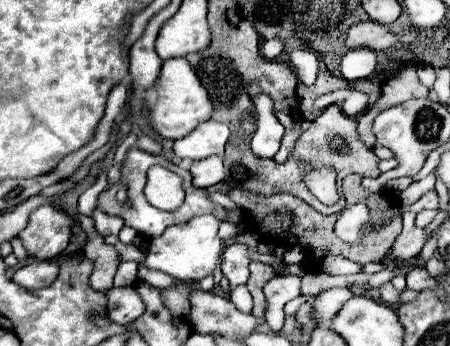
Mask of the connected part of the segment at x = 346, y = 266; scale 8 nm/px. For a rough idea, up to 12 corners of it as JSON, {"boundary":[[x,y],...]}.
{"boundary":[[327,258],[325,274],[357,274],[361,264],[347,258]]}

